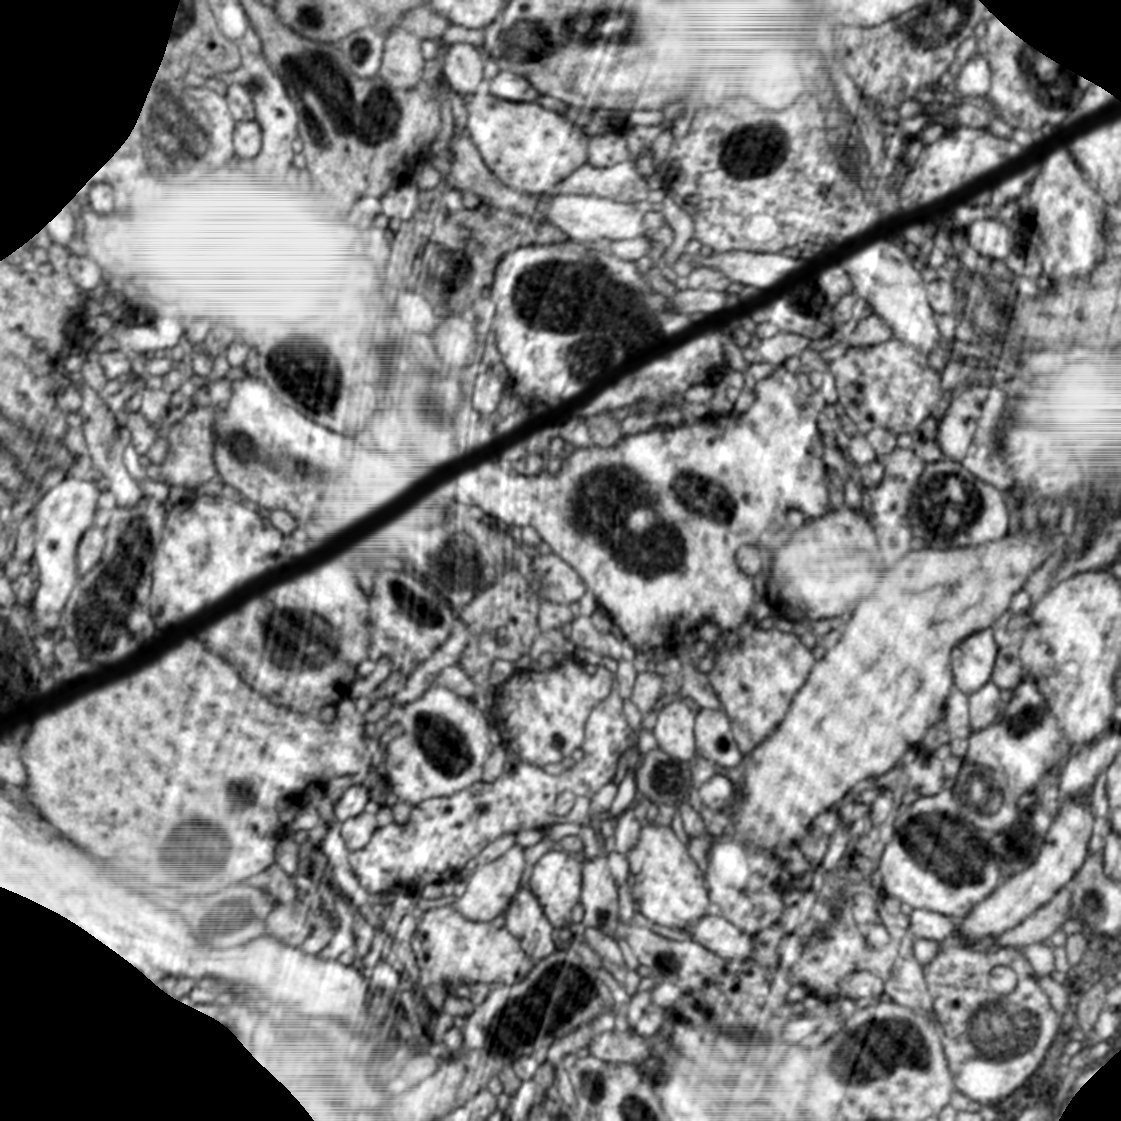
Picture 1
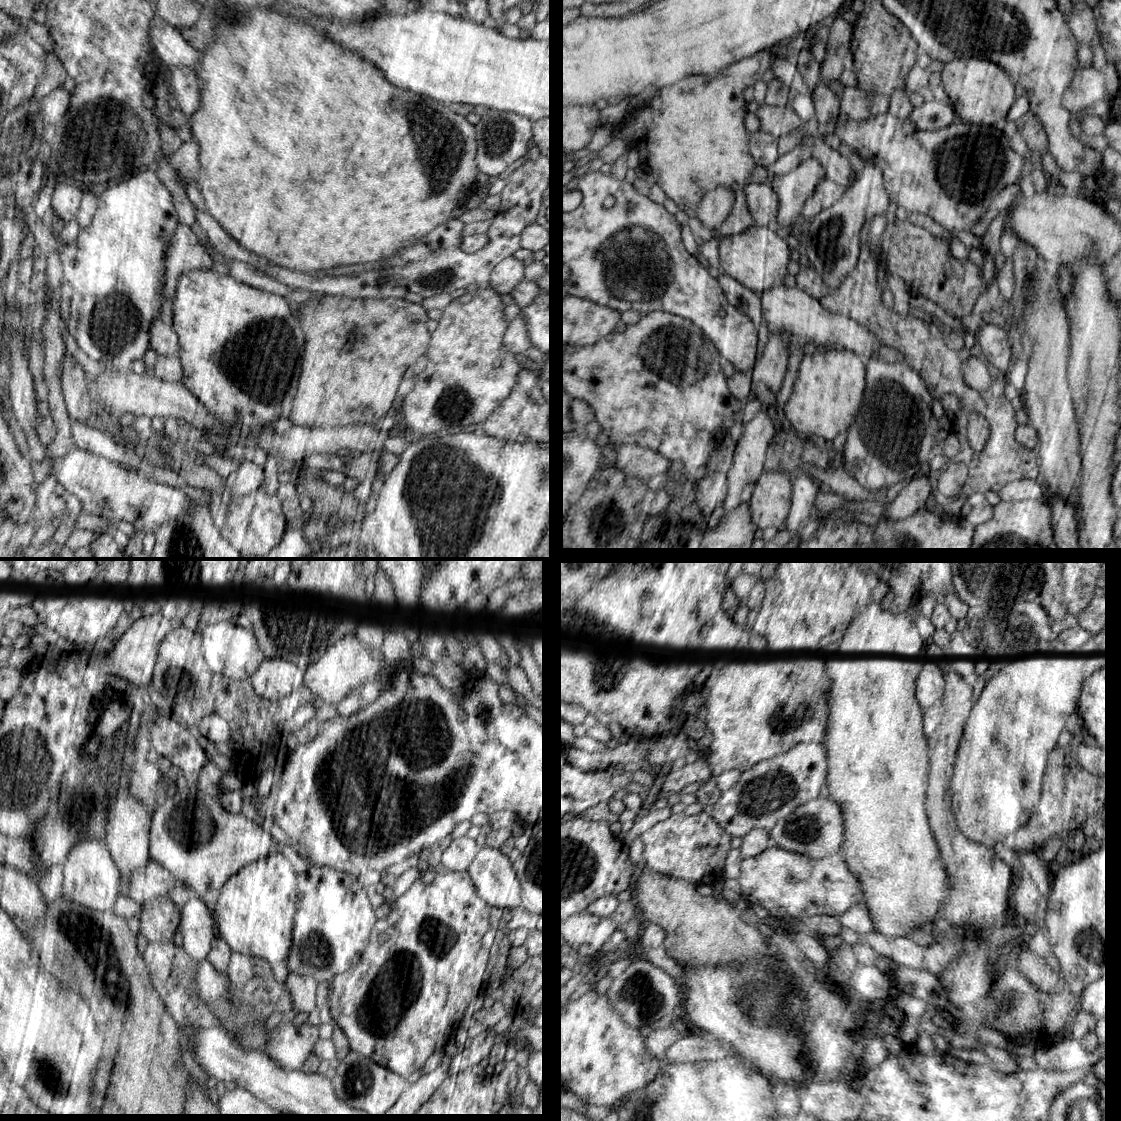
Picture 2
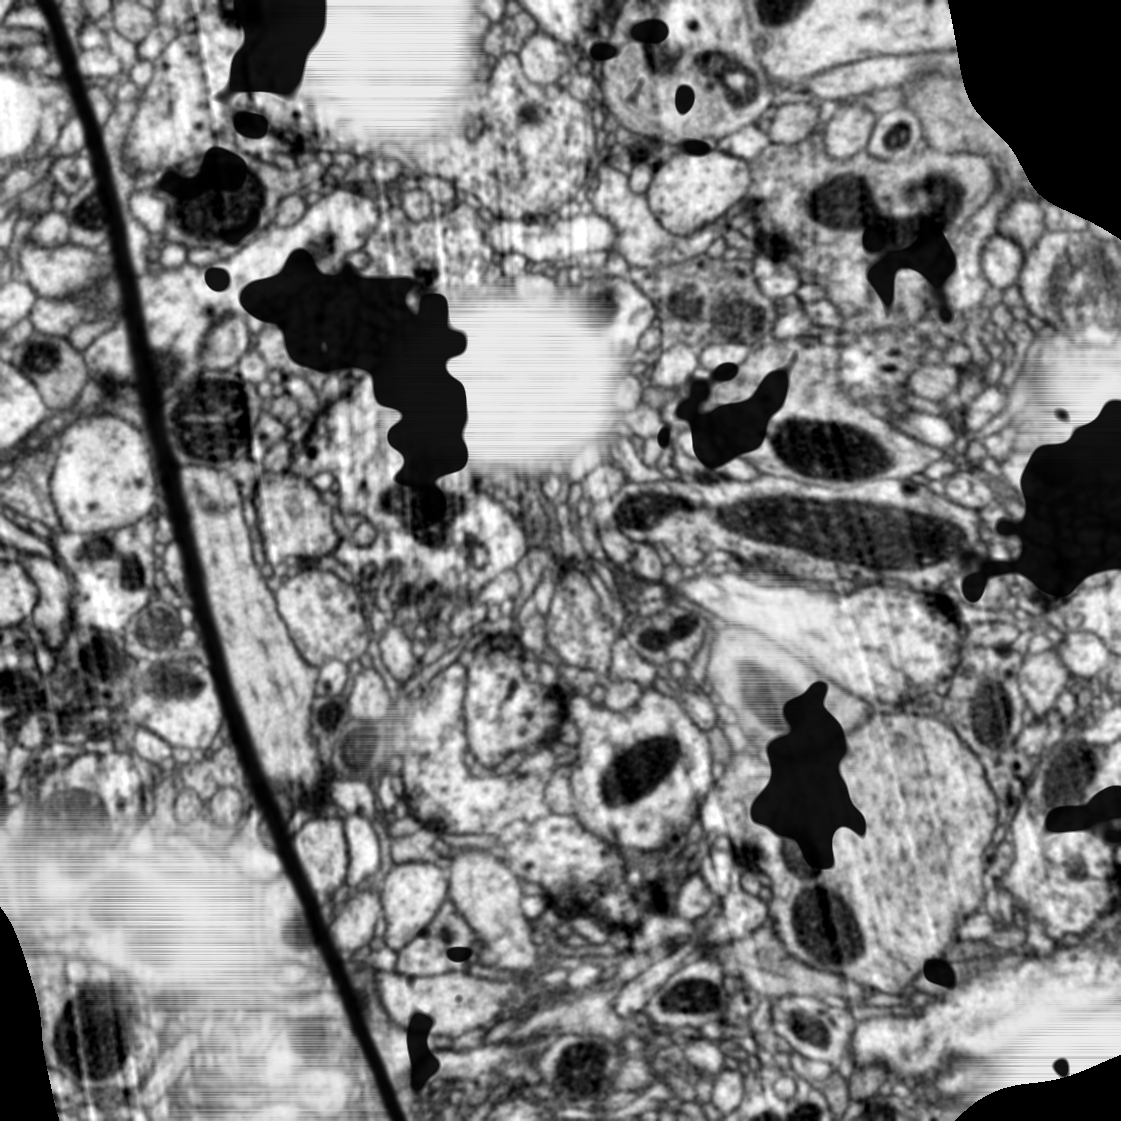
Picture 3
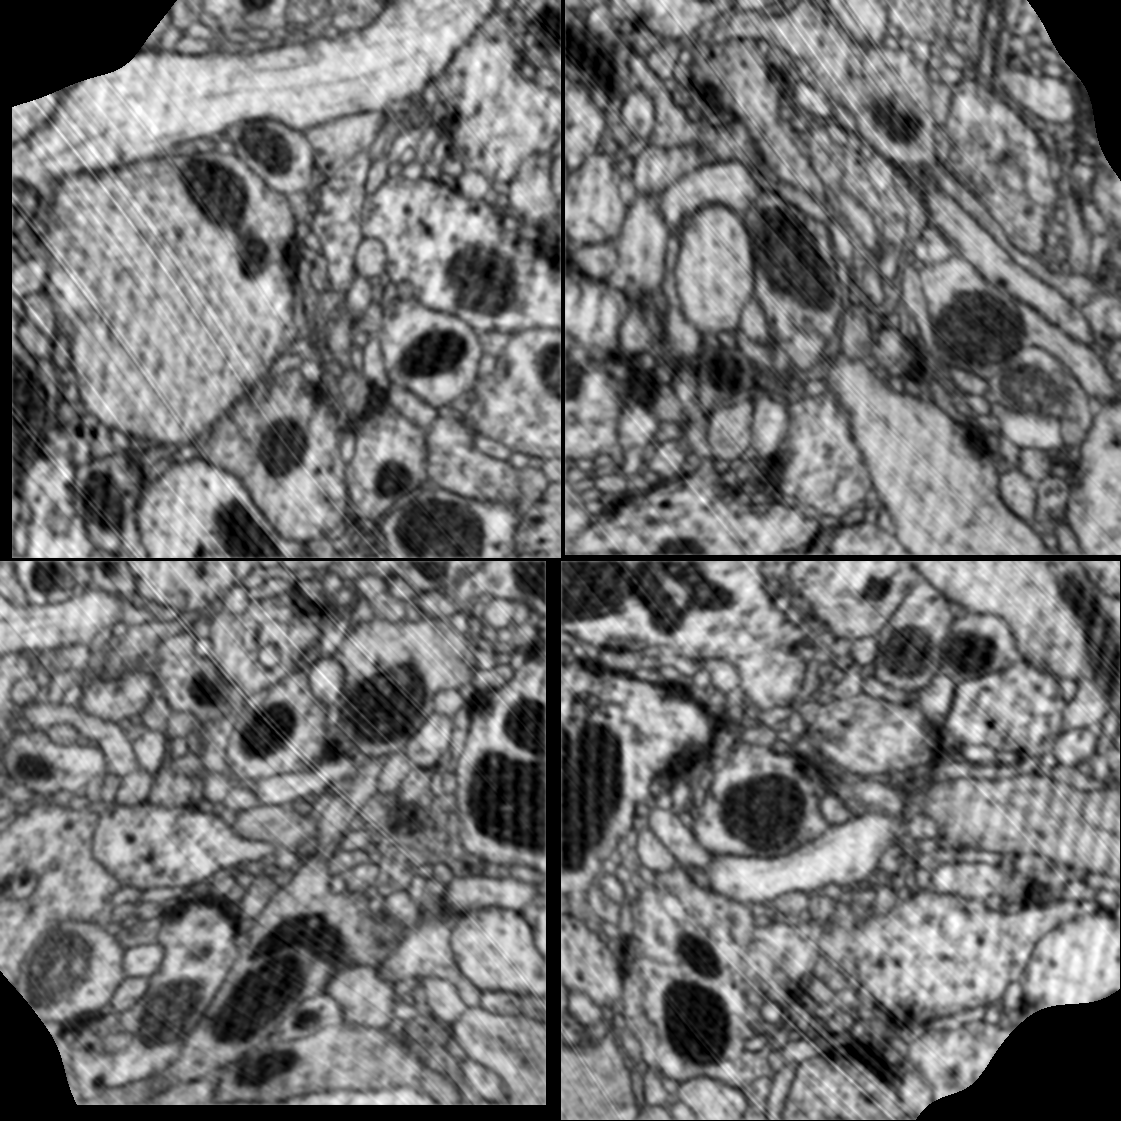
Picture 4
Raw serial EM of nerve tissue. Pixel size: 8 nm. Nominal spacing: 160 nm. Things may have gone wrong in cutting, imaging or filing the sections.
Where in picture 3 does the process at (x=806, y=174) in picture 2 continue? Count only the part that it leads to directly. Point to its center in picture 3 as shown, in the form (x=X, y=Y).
(x=439, y=947)

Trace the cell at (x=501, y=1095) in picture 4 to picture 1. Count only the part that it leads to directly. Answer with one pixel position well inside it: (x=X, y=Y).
(x=474, y=7)

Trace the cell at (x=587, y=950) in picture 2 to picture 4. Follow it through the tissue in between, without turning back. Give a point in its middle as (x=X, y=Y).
(x=846, y=855)

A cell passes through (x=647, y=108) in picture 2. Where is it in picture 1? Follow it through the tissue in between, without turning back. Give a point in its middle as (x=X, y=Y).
(x=450, y=948)

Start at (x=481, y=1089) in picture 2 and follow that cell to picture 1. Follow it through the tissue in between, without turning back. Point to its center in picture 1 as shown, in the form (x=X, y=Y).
(x=890, y=62)

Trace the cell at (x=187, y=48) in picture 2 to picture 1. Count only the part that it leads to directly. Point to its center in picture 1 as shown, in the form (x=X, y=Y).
(x=2, y=759)

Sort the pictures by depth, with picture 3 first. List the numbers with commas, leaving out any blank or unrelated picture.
3, 1, 4, 2

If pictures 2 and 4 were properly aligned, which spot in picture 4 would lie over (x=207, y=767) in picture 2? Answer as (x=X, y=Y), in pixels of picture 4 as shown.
(x=382, y=868)

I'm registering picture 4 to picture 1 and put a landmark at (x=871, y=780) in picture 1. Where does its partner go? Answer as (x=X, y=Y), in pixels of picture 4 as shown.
(x=916, y=390)

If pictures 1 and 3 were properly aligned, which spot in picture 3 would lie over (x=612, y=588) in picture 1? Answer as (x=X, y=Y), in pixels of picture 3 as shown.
(x=463, y=591)

